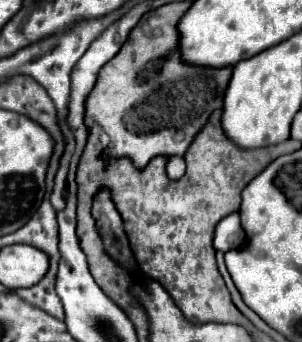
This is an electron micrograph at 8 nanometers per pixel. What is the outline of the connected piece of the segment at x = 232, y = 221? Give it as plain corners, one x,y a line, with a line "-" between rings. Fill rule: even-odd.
238,212
226,216
224,220
220,220
220,224
214,230
214,248
228,252
232,248
240,248
246,240
246,234
240,226
240,216

